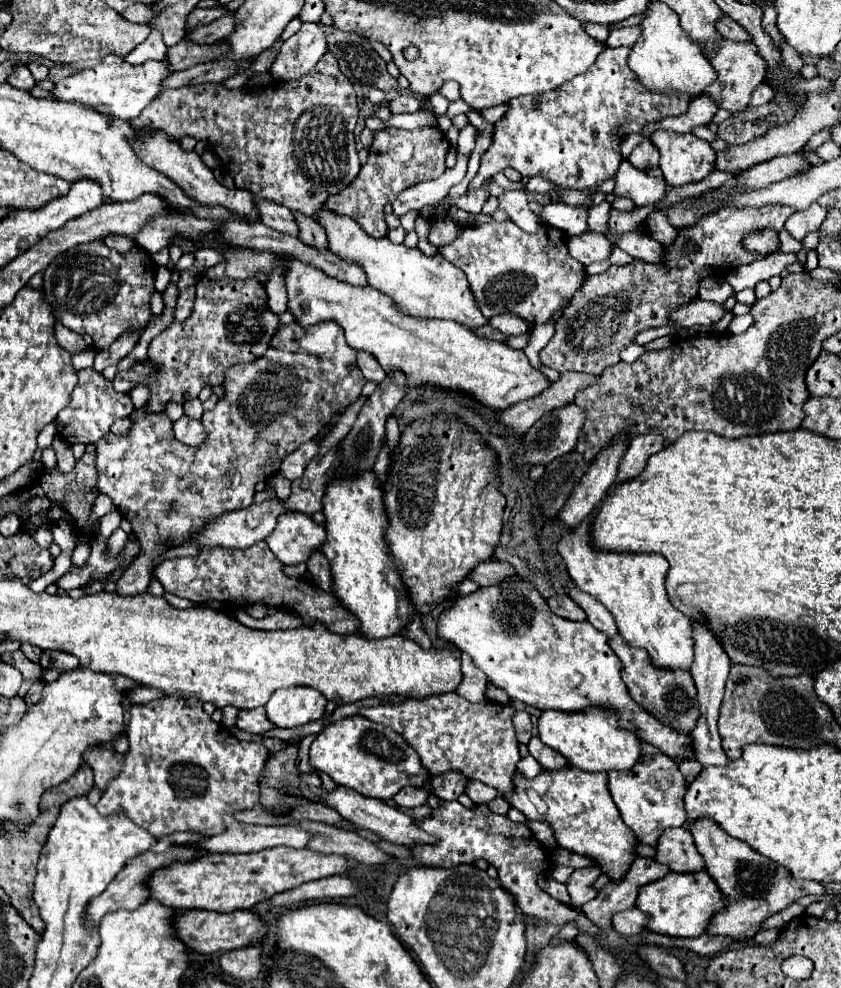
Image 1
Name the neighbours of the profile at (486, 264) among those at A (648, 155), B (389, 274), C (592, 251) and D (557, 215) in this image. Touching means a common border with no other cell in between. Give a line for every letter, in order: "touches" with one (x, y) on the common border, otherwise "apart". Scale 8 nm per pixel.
A: apart
B: touches (468, 283)
C: touches (571, 256)
D: touches (555, 228)

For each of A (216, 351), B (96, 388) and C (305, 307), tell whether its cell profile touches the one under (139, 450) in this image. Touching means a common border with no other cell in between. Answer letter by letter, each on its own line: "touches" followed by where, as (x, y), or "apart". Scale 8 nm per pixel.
A: touches (240, 362)
B: touches (102, 436)
C: touches (345, 340)

